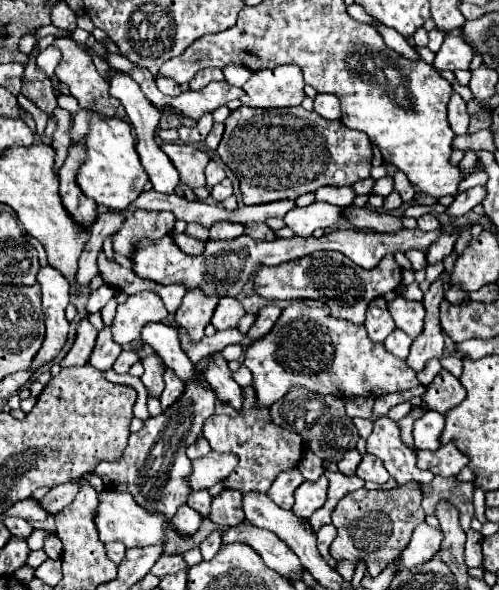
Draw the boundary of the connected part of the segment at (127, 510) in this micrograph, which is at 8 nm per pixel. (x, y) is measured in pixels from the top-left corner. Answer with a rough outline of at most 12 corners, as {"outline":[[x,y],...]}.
{"outline":[[100,493],[100,541],[126,547],[164,545],[182,555],[226,527],[202,519],[178,533],[162,513],[128,493]]}

